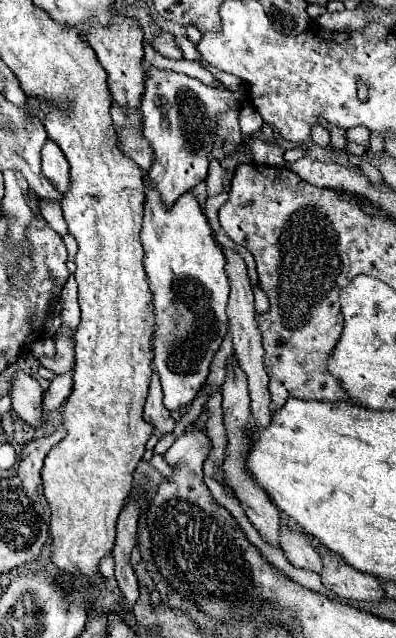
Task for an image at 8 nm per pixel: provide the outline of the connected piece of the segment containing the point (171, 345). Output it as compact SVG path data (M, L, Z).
M144 176L144 182L146 182L146 204L144 204L144 220L142 220L142 232L140 232L140 242L142 242L142 248L144 248L144 272L146 272L146 278L148 278L148 284L150 284L150 290L152 290L152 304L154 304L154 314L156 314L156 332L154 332L154 370L160 374L160 382L162 382L162 390L164 390L164 406L168 410L178 410L180 406L186 406L190 404L198 390L202 388L202 384L206 382L206 376L208 376L208 366L212 362L212 356L214 352L220 348L224 336L226 336L226 328L228 328L228 318L226 318L226 302L228 302L228 278L226 278L226 272L224 272L224 254L222 250L216 246L214 242L214 236L212 236L212 228L208 226L208 220L206 216L202 214L200 210L200 204L196 200L196 196L192 192L186 192L182 194L176 204L172 208L166 208L160 204L160 196L158 192L148 184L148 176Z

